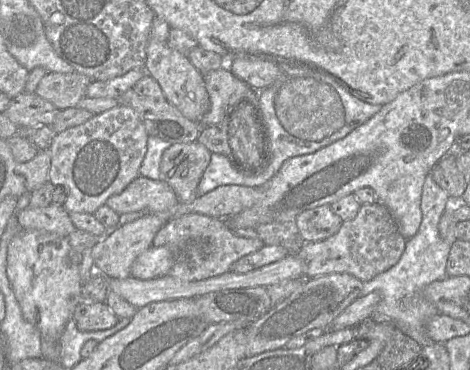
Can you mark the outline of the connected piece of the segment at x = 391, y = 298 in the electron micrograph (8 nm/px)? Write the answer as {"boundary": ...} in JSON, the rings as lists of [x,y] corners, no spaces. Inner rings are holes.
{"boundary":[[[429,173],[423,183],[421,193],[422,220],[417,233],[407,240],[405,250],[397,264],[373,279],[363,282],[361,296],[373,291],[380,292],[381,300],[371,317],[378,321],[391,321],[404,334],[416,340],[421,346],[433,344],[425,331],[429,319],[439,314],[436,306],[423,295],[424,288],[434,281],[448,277],[446,263],[451,245],[439,235],[439,222],[442,214],[452,205],[452,199],[433,179]]]}

